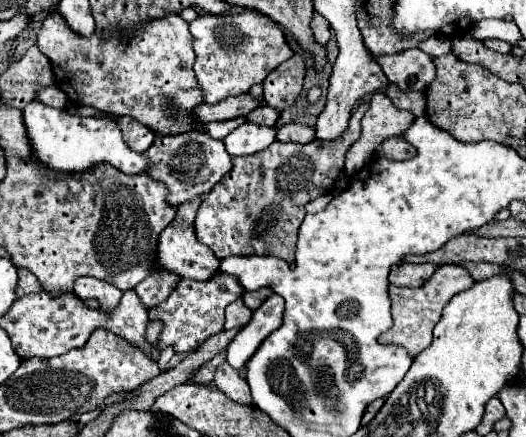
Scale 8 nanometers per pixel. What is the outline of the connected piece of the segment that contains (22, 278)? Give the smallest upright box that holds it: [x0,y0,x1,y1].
[17,269,41,297]

